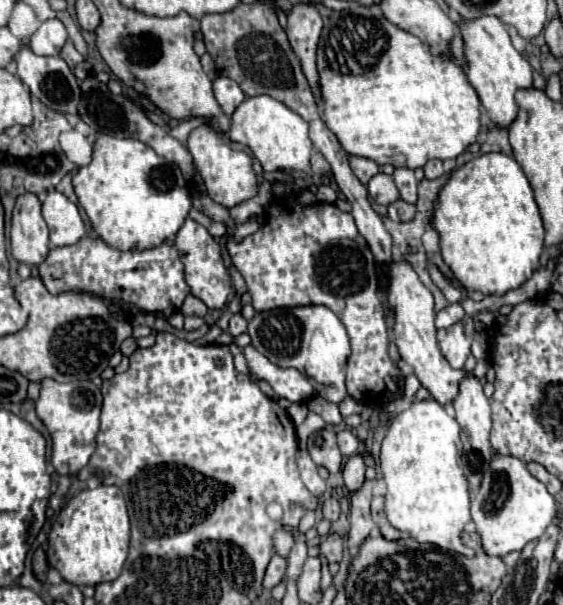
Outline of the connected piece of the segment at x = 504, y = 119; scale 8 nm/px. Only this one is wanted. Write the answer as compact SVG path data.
M482 16L478 20L464 20L460 26L460 32L466 46L468 80L480 96L486 116L496 128L510 128L510 124L518 116L518 104L514 100L516 92L534 86L530 62L512 46L506 26L494 16Z

